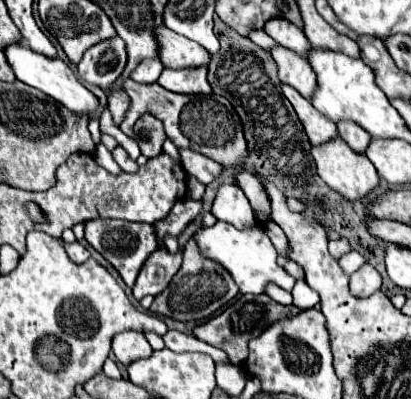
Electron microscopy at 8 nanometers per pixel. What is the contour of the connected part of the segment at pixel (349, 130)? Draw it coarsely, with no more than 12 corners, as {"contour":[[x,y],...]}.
{"contour":[[339,121],[337,133],[357,153],[369,145],[369,133],[353,121]]}

